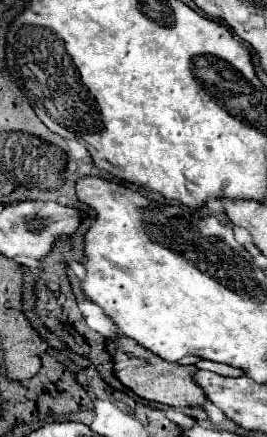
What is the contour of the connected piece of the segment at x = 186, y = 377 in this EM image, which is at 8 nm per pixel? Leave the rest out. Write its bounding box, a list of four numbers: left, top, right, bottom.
[105,336,205,406]

